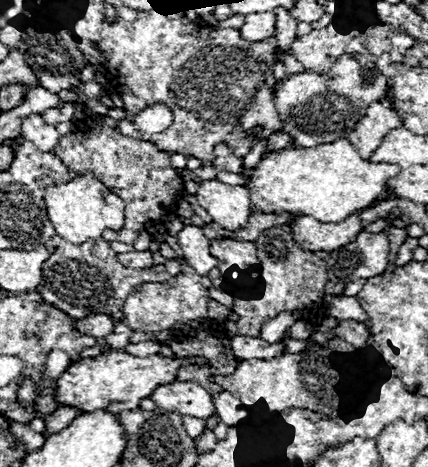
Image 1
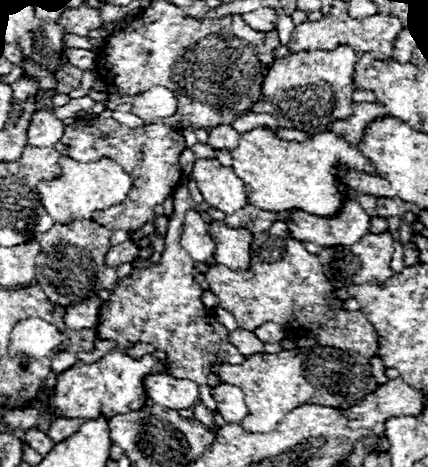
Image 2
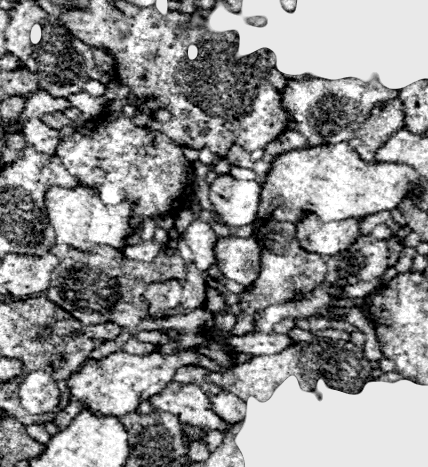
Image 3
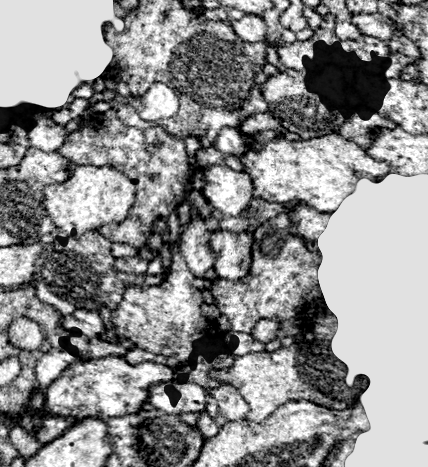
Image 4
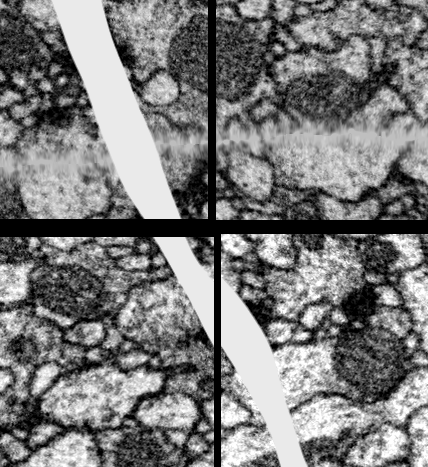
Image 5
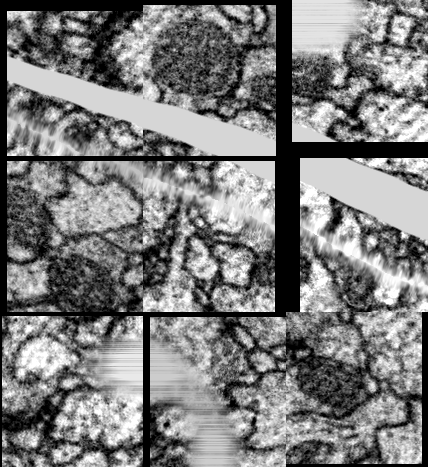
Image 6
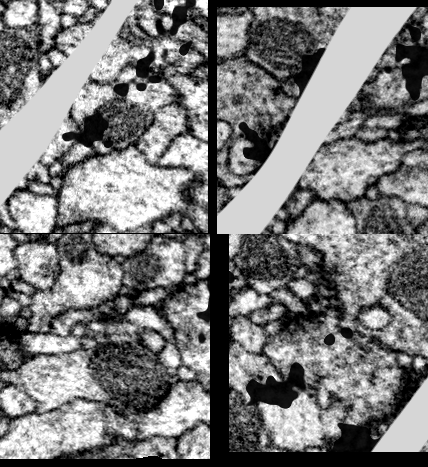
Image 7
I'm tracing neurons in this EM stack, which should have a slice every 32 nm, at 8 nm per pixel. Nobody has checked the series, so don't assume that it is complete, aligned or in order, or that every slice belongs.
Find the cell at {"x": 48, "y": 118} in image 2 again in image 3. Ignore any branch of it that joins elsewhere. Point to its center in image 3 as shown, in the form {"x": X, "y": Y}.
{"x": 45, "y": 140}

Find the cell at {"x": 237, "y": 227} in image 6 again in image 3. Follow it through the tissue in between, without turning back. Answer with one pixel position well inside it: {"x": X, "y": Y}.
{"x": 236, "y": 201}

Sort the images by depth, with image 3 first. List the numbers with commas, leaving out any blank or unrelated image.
3, 7, 1, 5, 4, 2, 6

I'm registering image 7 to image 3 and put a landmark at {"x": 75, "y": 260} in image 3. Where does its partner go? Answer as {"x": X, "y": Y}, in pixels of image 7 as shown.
{"x": 273, "y": 17}

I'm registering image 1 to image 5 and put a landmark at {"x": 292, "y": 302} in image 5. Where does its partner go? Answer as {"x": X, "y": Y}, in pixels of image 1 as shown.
{"x": 254, "y": 319}

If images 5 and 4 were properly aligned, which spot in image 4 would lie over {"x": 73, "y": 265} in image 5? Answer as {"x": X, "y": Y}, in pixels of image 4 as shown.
{"x": 79, "y": 255}

